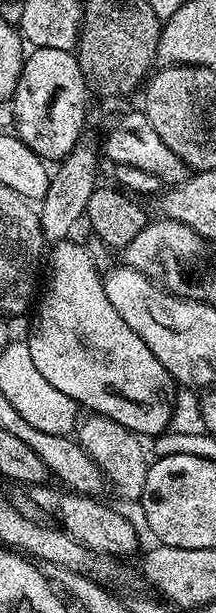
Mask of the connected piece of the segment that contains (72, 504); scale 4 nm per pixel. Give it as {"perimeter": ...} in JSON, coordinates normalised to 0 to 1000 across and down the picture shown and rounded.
{"perimeter":[[[167,796],[148,803],[162,804],[144,811],[148,821],[171,829],[241,837],[259,843],[250,848],[269,852],[292,868],[319,871],[343,883],[375,886],[398,896],[426,896],[449,904],[537,912],[606,909],[625,900],[634,900],[630,904],[648,900],[644,869],[597,845],[565,843],[532,832],[468,824],[463,816],[435,814],[426,809],[389,809],[380,804],[333,801],[250,804],[245,799],[218,796]]]}

